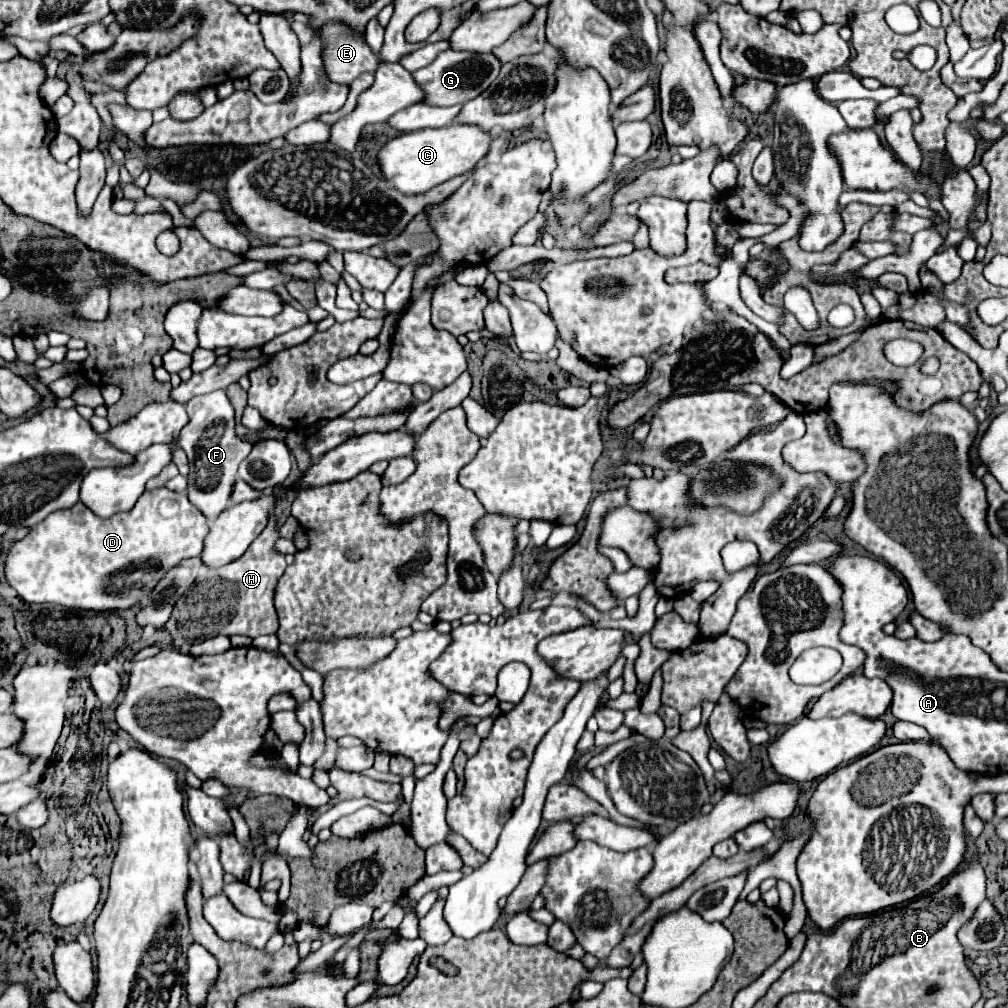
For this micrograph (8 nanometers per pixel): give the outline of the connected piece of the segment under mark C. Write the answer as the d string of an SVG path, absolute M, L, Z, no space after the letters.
M452 123L438 129L420 129L402 133L384 143L384 147L378 151L376 163L380 167L382 179L388 181L394 189L404 195L418 195L456 175L472 171L484 161L490 149L490 141L492 137L474 125Z

